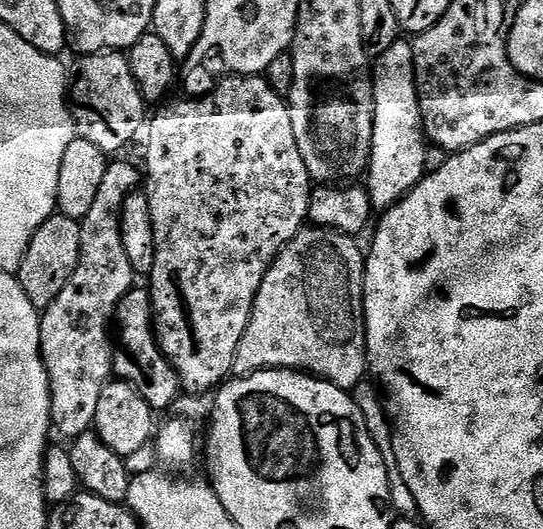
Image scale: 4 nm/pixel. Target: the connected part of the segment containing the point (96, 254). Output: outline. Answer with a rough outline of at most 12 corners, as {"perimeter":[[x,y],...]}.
{"perimeter":[[110,161],[79,264],[41,314],[52,429],[94,429],[110,326],[135,286],[121,217],[138,163]]}

